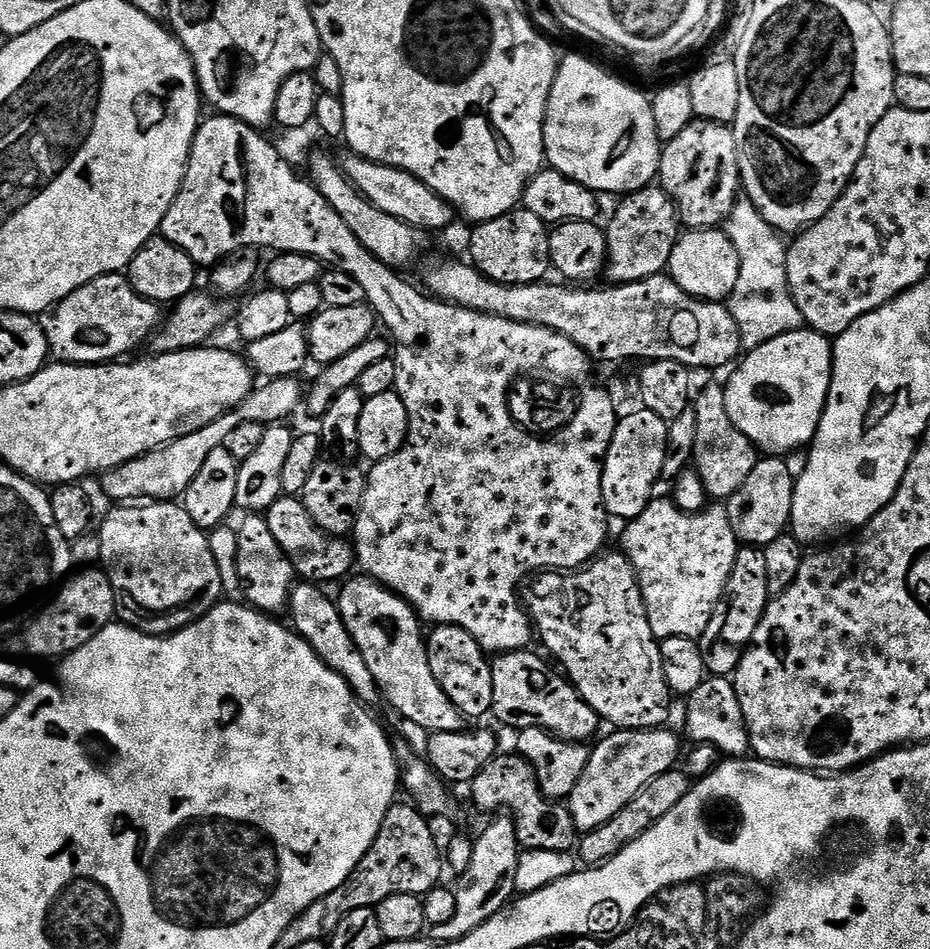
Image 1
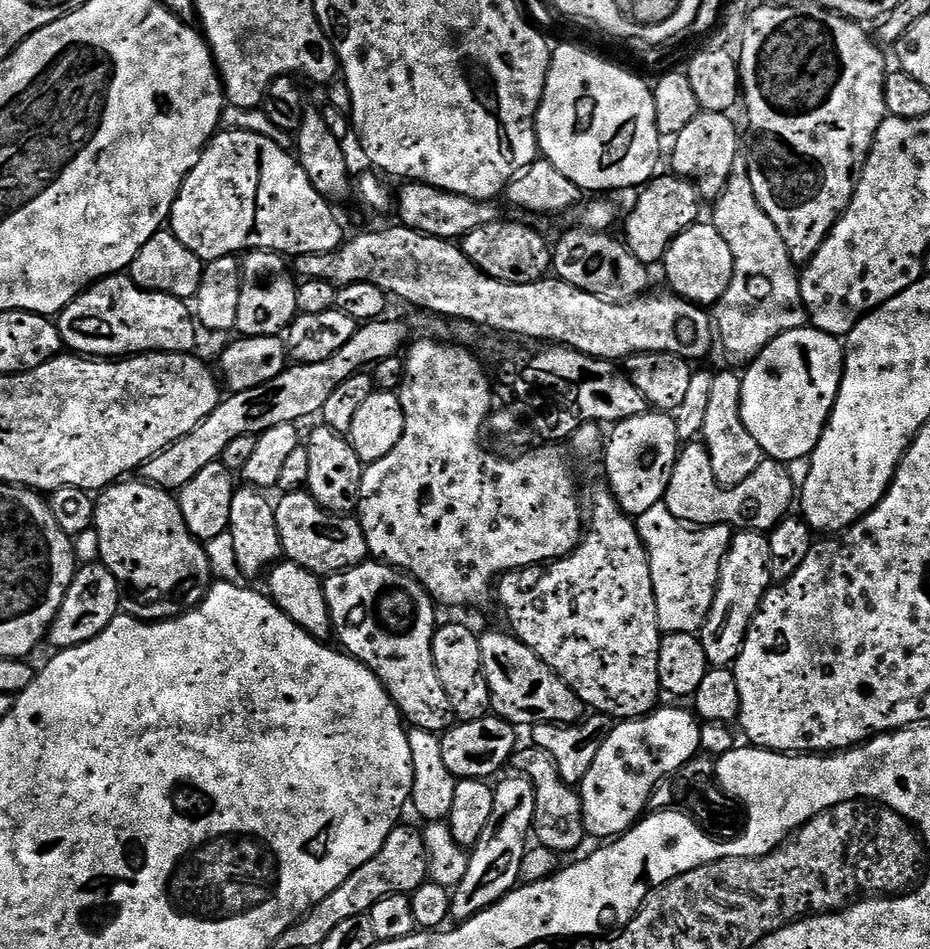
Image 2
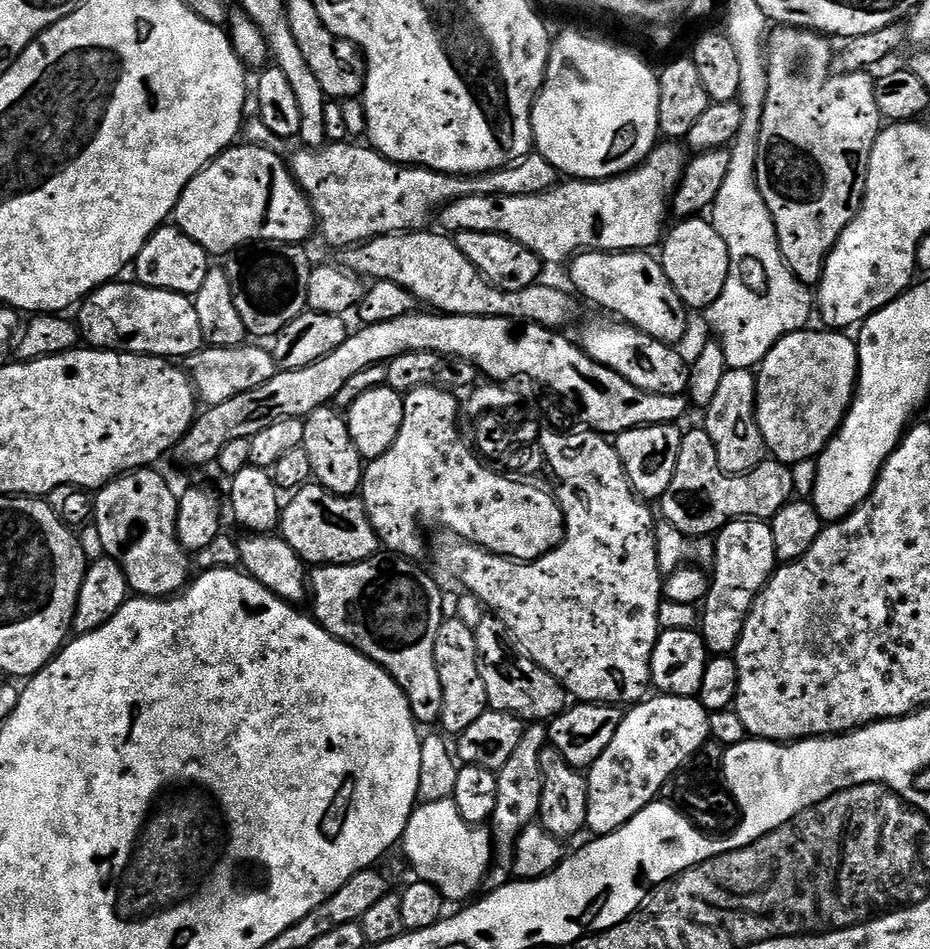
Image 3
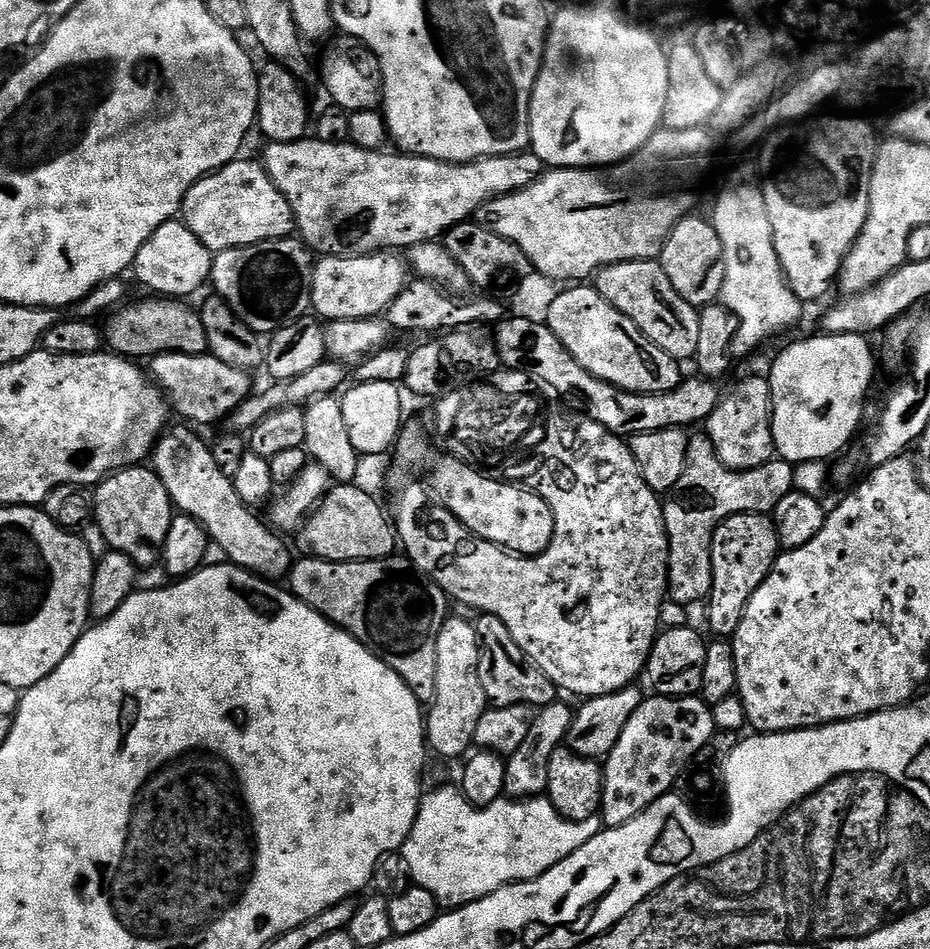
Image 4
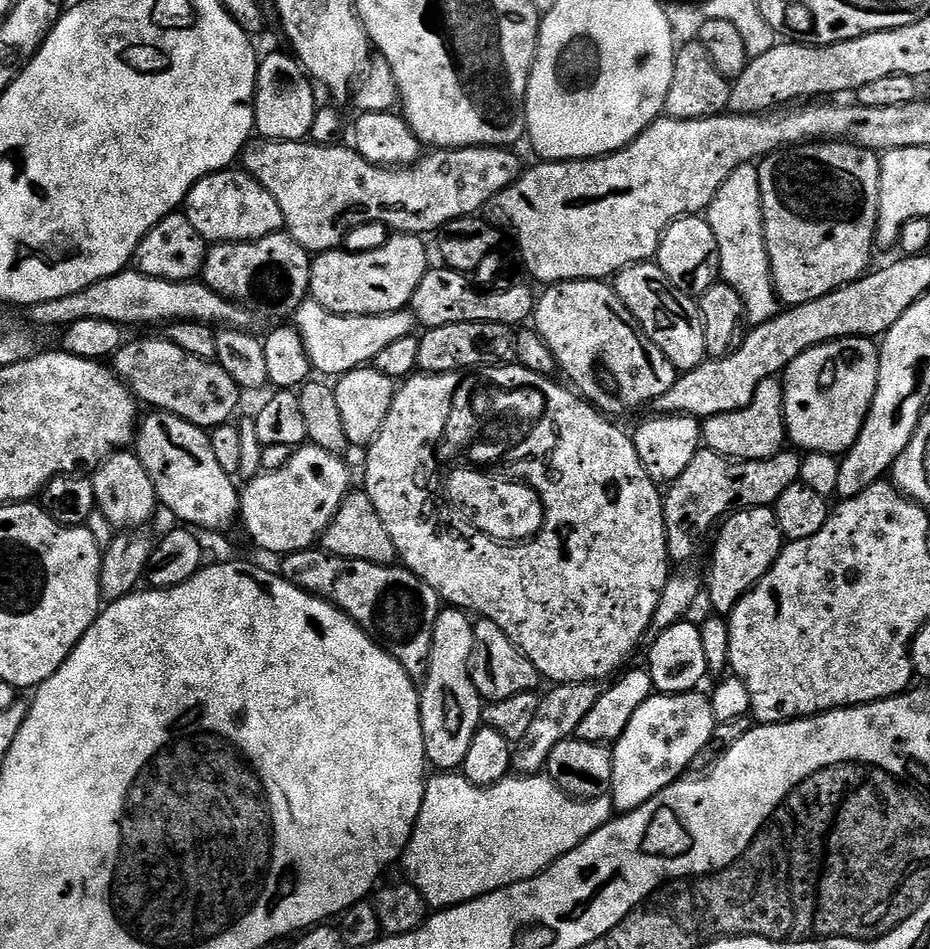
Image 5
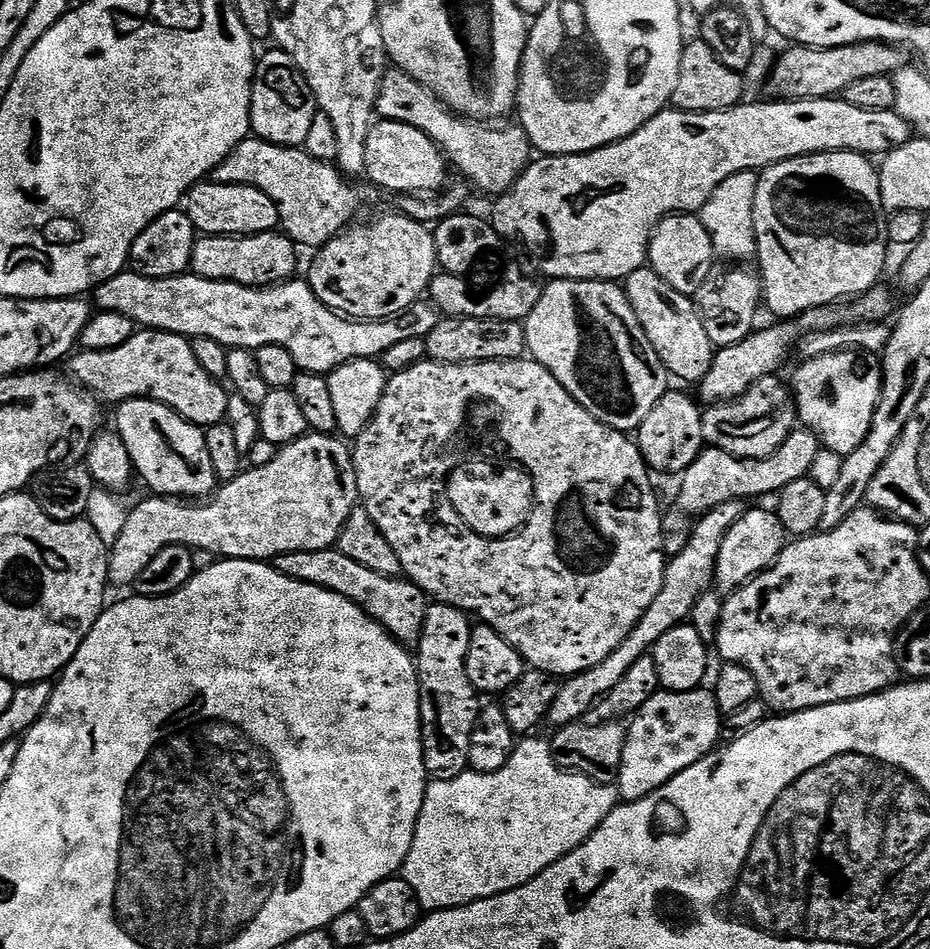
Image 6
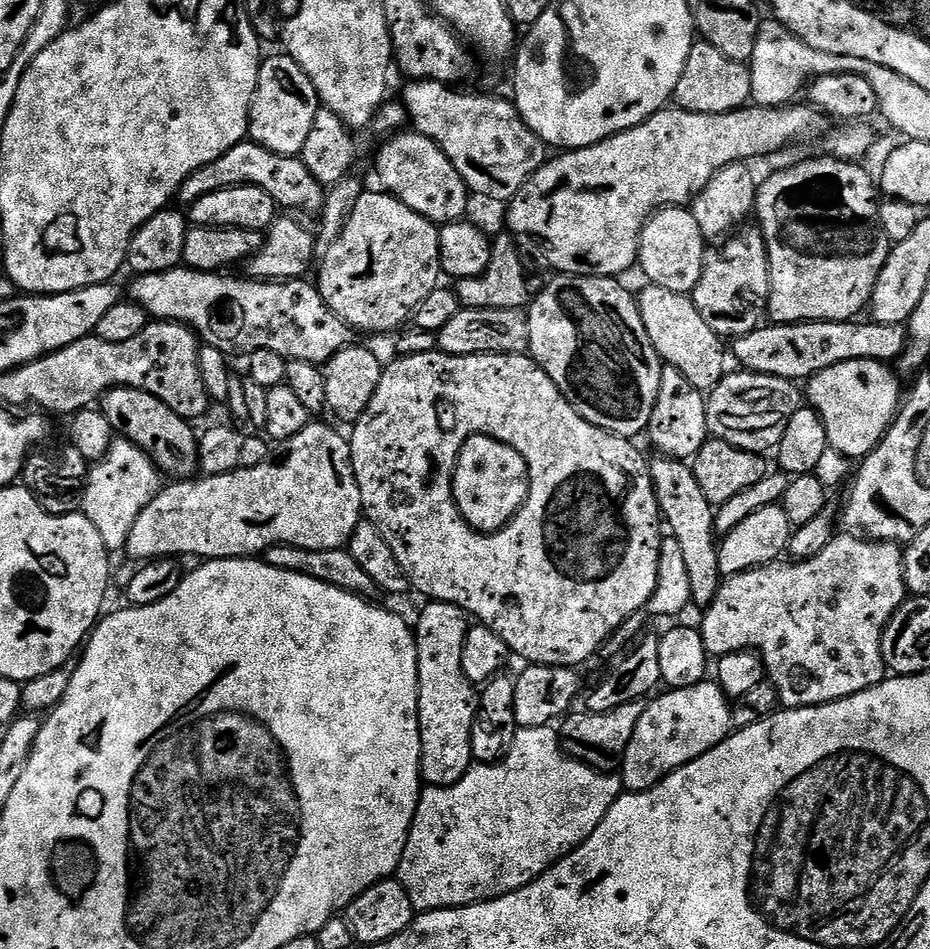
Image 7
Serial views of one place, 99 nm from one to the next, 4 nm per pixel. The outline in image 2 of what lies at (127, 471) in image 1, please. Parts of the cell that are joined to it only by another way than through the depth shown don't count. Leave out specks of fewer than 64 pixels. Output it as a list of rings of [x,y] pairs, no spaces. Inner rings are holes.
[[[381,318],[361,323],[354,338],[350,338],[350,342],[346,342],[346,346],[338,350],[338,354],[326,358],[326,362],[293,363],[285,367],[284,372],[278,374],[278,378],[262,386],[254,386],[254,390],[242,390],[225,395],[219,406],[197,428],[190,430],[190,434],[178,438],[170,446],[166,446],[166,450],[162,450],[144,463],[143,479],[155,484],[157,488],[179,490],[186,486],[186,482],[190,482],[190,478],[194,478],[194,474],[198,474],[198,470],[217,463],[223,457],[226,446],[234,442],[234,438],[257,437],[274,426],[296,424],[307,416],[315,417],[322,410],[322,406],[326,406],[326,398],[330,398],[334,386],[346,382],[346,378],[350,378],[356,372],[363,372],[369,366],[375,366],[381,360],[397,355],[401,351],[399,348],[405,347],[409,339],[407,326],[388,319]]]

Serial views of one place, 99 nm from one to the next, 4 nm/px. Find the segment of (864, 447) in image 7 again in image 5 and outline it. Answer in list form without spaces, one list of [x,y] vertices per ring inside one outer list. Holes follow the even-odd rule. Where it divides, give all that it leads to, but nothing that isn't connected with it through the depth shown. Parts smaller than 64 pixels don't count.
[[[848,336],[845,340],[832,340],[829,344],[819,344],[794,358],[790,366],[782,373],[782,383],[784,386],[784,431],[787,439],[797,444],[797,449],[804,448],[805,453],[810,452],[830,452],[833,454],[843,454],[854,446],[858,434],[862,430],[864,420],[868,416],[868,411],[874,398],[874,390],[878,386],[878,366],[880,365],[880,349],[875,339],[867,336]]]

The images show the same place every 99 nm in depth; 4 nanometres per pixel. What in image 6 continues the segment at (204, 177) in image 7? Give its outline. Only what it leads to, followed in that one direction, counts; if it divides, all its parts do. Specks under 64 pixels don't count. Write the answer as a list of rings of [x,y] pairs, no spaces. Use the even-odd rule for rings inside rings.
[[[243,140],[210,177],[213,184],[248,184],[262,190],[278,206],[279,227],[293,244],[319,250],[357,219],[360,192],[349,182],[335,163],[314,158],[299,147],[269,144],[267,140]]]

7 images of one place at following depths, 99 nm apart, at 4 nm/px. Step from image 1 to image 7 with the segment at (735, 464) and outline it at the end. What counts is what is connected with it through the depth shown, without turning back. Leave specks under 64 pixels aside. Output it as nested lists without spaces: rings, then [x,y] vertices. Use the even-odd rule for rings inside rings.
[[[736,370],[736,373],[725,375],[717,388],[707,393],[706,399],[708,409],[706,418],[708,419],[709,433],[715,439],[724,440],[730,446],[741,448],[747,452],[758,452],[768,454],[768,451],[779,449],[782,438],[790,426],[790,418],[802,406],[802,392],[800,392],[793,381],[777,376],[767,376],[761,372],[749,372],[747,370]]]

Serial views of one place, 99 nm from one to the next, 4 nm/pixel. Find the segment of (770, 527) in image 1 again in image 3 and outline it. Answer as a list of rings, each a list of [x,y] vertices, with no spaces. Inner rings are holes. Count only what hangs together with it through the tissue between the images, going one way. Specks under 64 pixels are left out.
[[[696,426],[682,435],[682,446],[678,450],[678,466],[674,466],[674,478],[659,501],[664,511],[663,519],[674,525],[682,534],[693,538],[708,538],[725,528],[731,520],[771,521],[782,506],[794,496],[794,478],[789,465],[775,458],[765,459],[753,472],[742,476],[730,476],[722,470],[718,454],[714,454],[714,442],[703,427]]]

